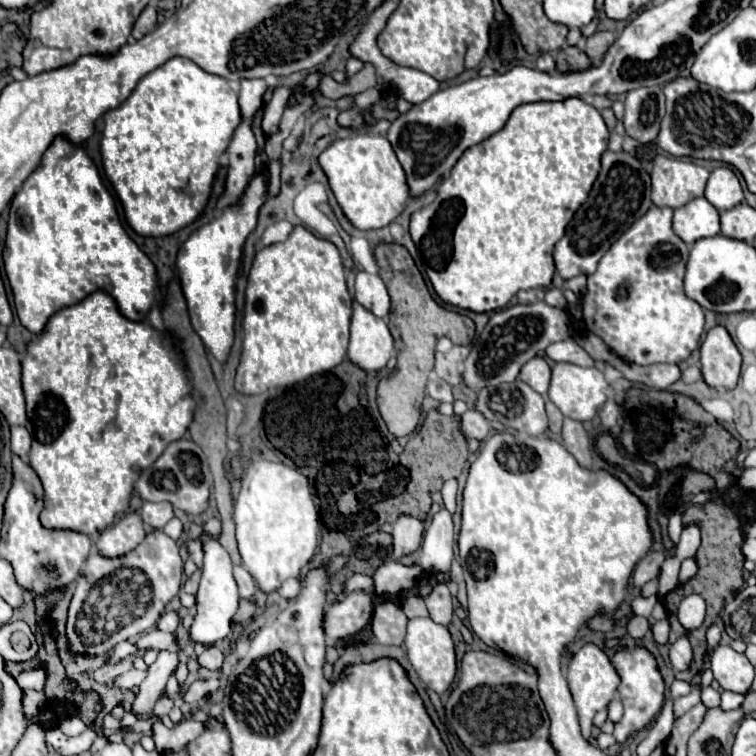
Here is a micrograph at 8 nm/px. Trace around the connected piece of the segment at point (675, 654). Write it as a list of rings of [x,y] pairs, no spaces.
[[[679,638],[675,644],[671,644],[669,660],[671,660],[671,666],[675,670],[687,670],[689,668],[689,664],[693,660],[693,652],[691,652],[691,644],[687,638]]]

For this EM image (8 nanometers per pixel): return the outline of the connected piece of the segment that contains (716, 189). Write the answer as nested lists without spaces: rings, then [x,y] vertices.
[[[719,166],[711,172],[707,186],[705,186],[705,198],[719,210],[729,210],[743,202],[743,190],[741,184],[731,168]]]

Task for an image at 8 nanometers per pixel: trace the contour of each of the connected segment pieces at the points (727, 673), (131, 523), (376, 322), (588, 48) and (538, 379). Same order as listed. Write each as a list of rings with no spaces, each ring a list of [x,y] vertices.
[[[717,646],[713,650],[711,670],[723,690],[737,694],[747,694],[755,678],[751,662],[745,658],[745,654],[735,652],[731,646]]]
[[[129,512],[117,524],[101,532],[95,546],[107,558],[115,558],[115,556],[127,554],[129,550],[137,548],[137,544],[145,538],[145,534],[147,532],[145,532],[145,524],[141,516],[137,512]]]
[[[355,300],[351,310],[351,338],[347,350],[349,360],[357,362],[357,366],[367,372],[381,370],[393,354],[393,338],[389,326]]]
[[[595,32],[593,36],[587,38],[585,44],[585,54],[591,58],[591,62],[595,66],[599,66],[603,62],[605,52],[609,50],[609,46],[615,42],[615,34],[613,32]]]
[[[531,358],[529,362],[523,364],[521,372],[519,372],[519,378],[523,382],[527,382],[533,390],[537,390],[539,394],[547,394],[549,390],[549,380],[551,380],[551,368],[549,364],[543,360],[543,358]]]

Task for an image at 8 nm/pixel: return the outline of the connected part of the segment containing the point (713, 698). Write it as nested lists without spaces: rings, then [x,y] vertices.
[[[711,686],[703,688],[701,698],[703,698],[703,704],[705,704],[707,708],[711,708],[711,706],[719,706],[719,702],[721,702],[720,693]]]

